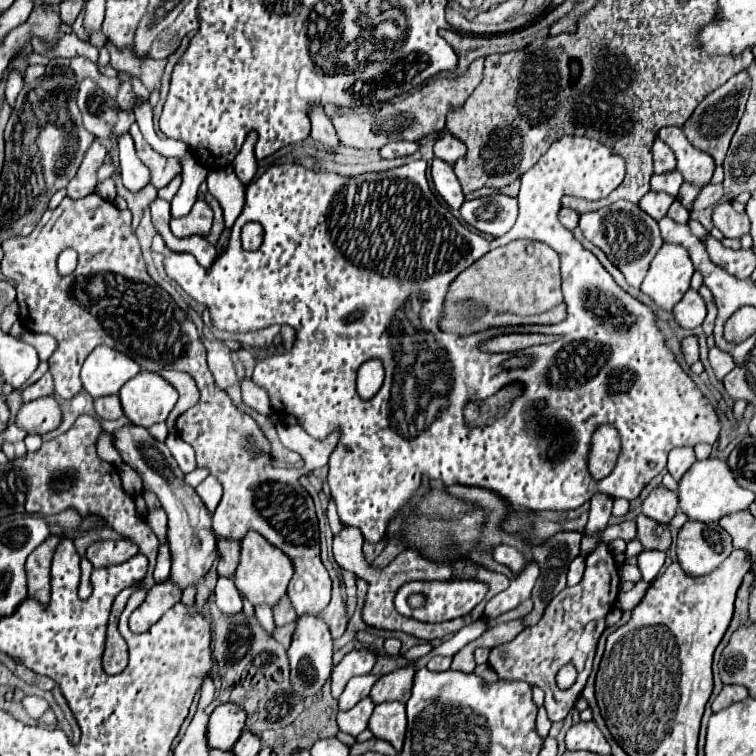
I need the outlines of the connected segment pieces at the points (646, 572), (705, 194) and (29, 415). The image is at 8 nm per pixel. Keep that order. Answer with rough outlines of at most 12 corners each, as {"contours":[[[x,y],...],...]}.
{"contours":[[[643,551],[639,569],[651,583],[665,563],[665,553]],[[707,185],[693,209],[707,209],[723,197],[721,185]],[[53,395],[23,403],[15,423],[27,433],[57,429],[63,421]]]}

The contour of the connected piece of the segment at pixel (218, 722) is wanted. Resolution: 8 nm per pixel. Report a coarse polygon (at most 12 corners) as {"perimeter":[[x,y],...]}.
{"perimeter":[[231,701],[209,719],[209,747],[233,749],[247,713]]}

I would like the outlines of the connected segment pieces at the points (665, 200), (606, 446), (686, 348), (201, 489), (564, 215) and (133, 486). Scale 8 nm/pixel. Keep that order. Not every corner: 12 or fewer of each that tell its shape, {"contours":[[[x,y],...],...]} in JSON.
{"contours":[[[649,191],[639,207],[655,221],[667,215],[675,197]],[[615,427],[593,433],[587,457],[591,475],[609,475],[621,451]],[[695,335],[681,341],[687,365],[699,359],[699,343]],[[209,475],[197,485],[197,495],[209,513],[221,501],[223,493],[217,477]],[[561,209],[559,221],[567,229],[575,229],[579,213],[573,209]],[[124,464],[119,470],[123,490],[135,498],[142,492],[142,479]]]}

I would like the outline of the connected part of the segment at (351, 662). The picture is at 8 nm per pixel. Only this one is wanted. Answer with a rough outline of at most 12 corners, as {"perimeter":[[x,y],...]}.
{"perimeter":[[347,653],[331,673],[333,697],[351,677],[371,673],[375,653]]}

